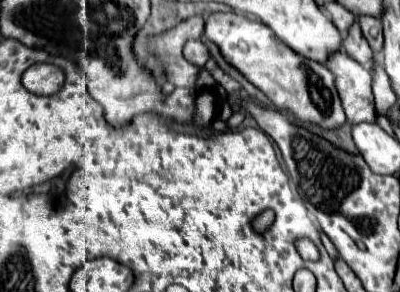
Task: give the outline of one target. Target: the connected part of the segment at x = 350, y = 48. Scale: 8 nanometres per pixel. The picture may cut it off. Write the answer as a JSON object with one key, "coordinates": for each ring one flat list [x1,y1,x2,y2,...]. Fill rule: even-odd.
{"coordinates":[[355,16,355,22,349,26,347,30,347,36,343,40,343,48,349,56,353,56,357,62,361,64,369,64,371,58,373,58,373,52,365,40,365,36,361,34,361,28,359,28,359,16]]}

